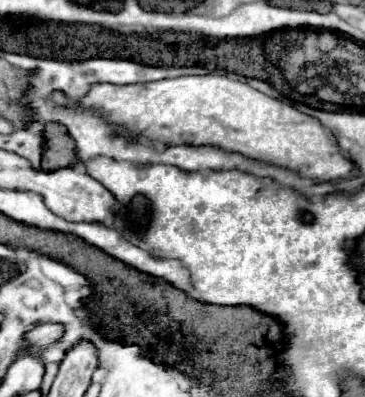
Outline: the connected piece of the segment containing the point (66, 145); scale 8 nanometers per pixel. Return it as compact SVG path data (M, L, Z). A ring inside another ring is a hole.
M47 124L45 126L45 142L43 142L43 154L41 154L41 170L53 172L59 168L77 166L77 154L75 154L75 142L67 134L67 128L61 124Z

